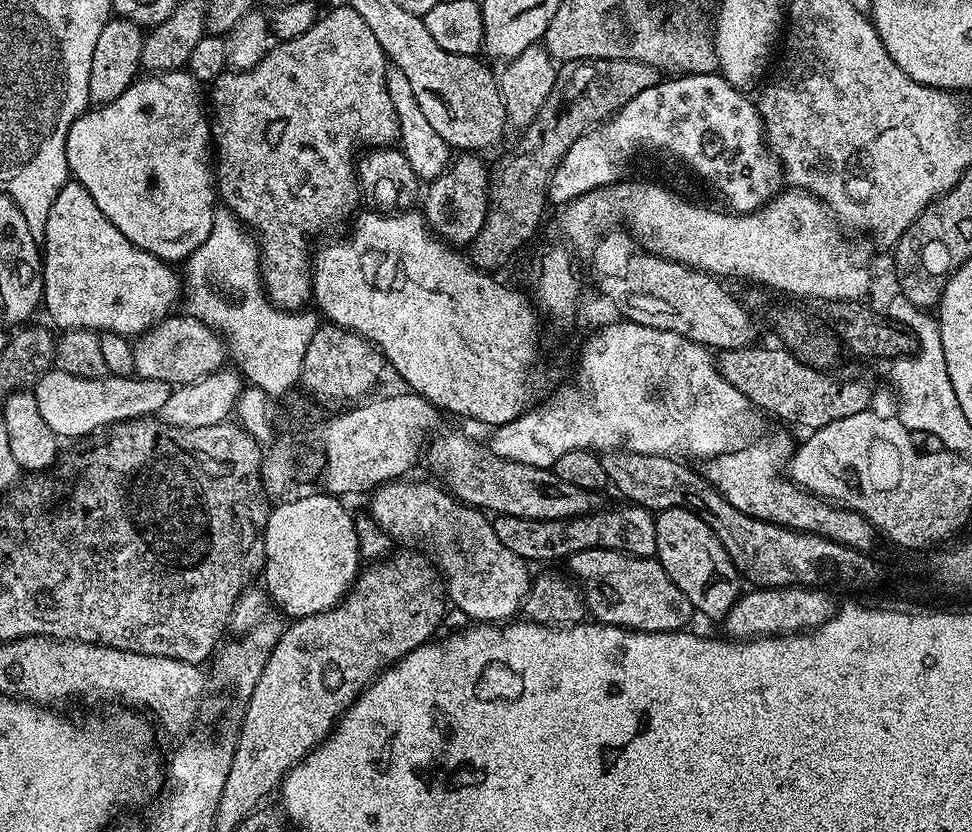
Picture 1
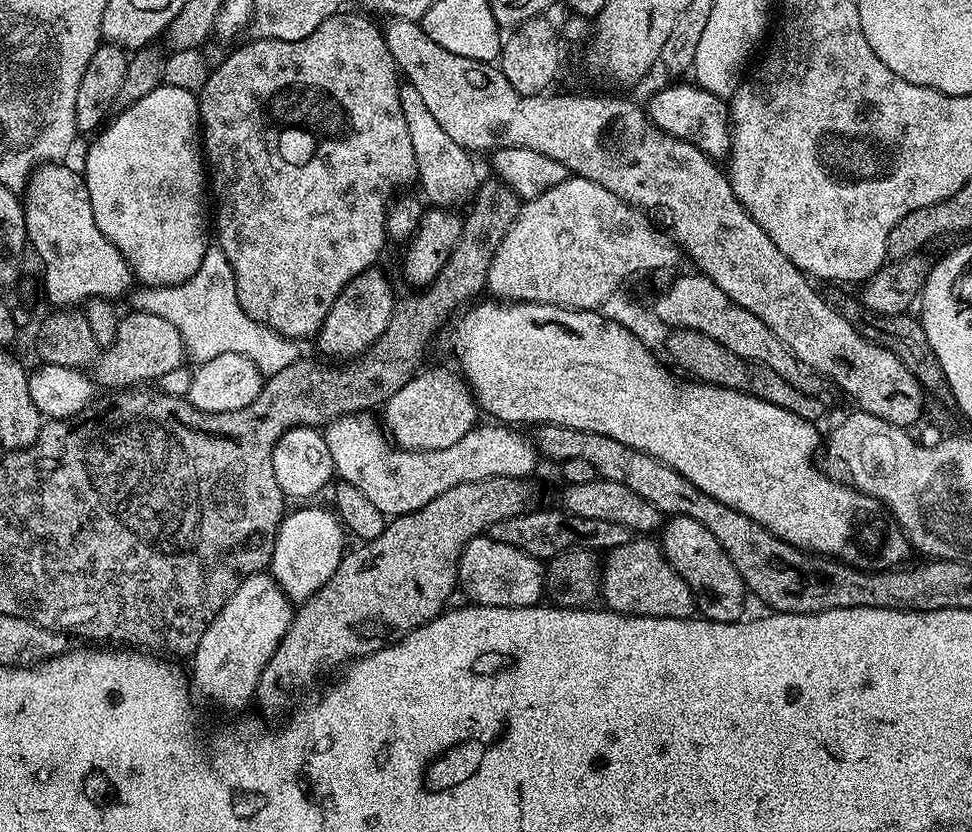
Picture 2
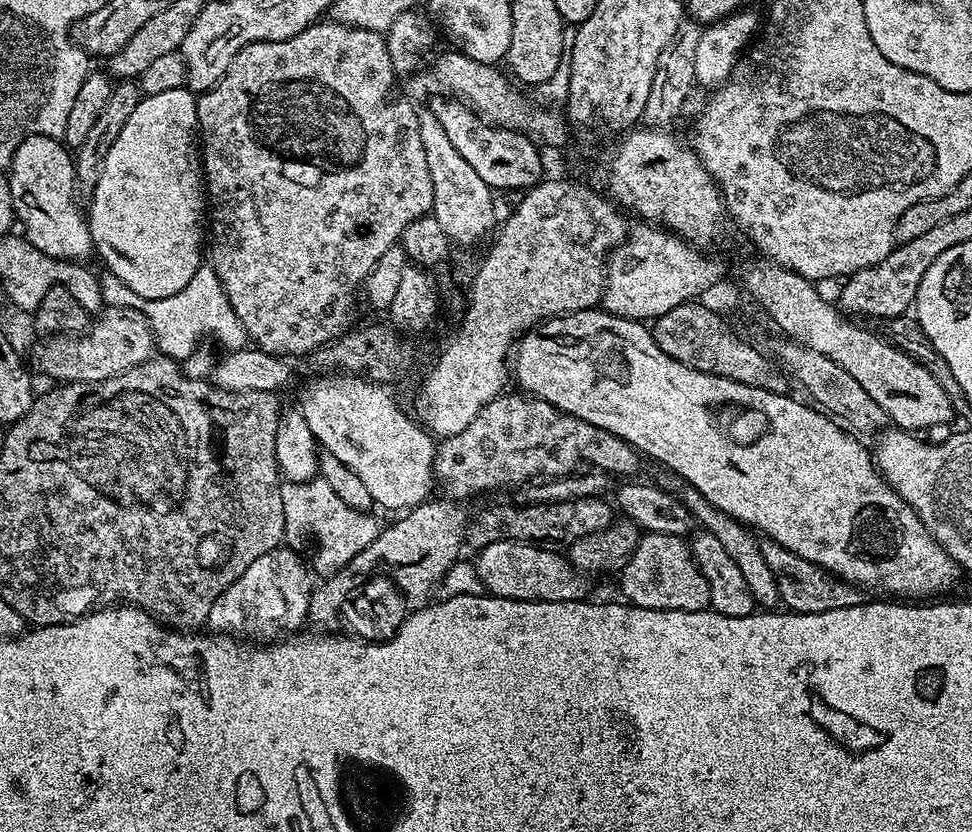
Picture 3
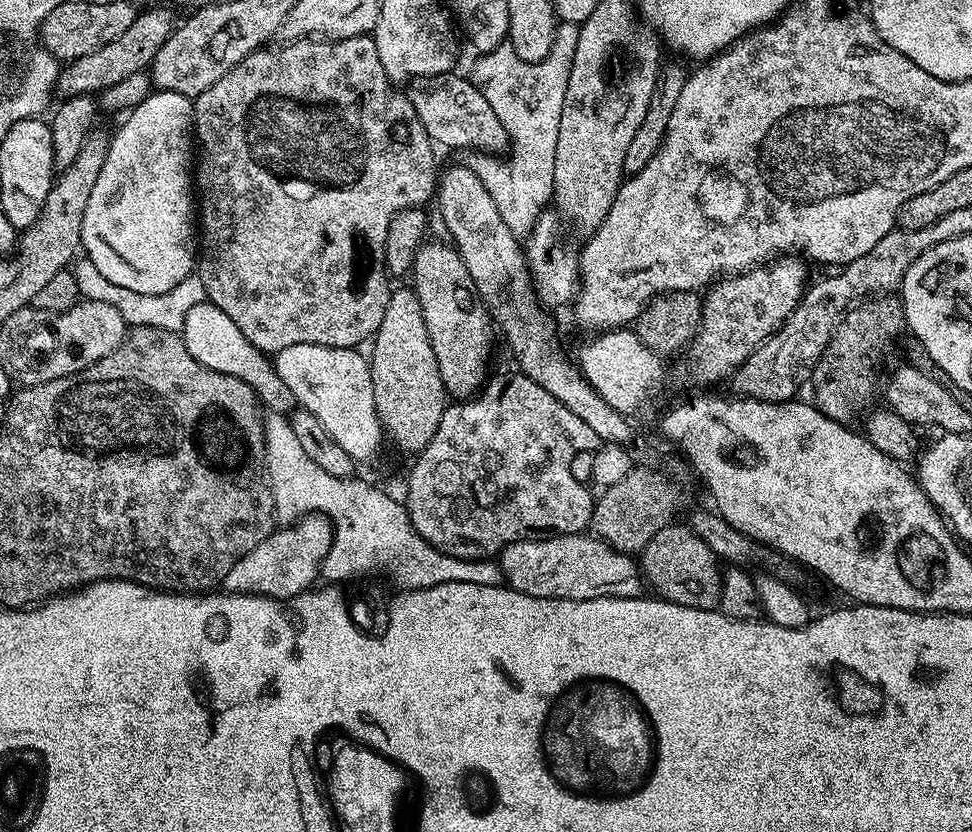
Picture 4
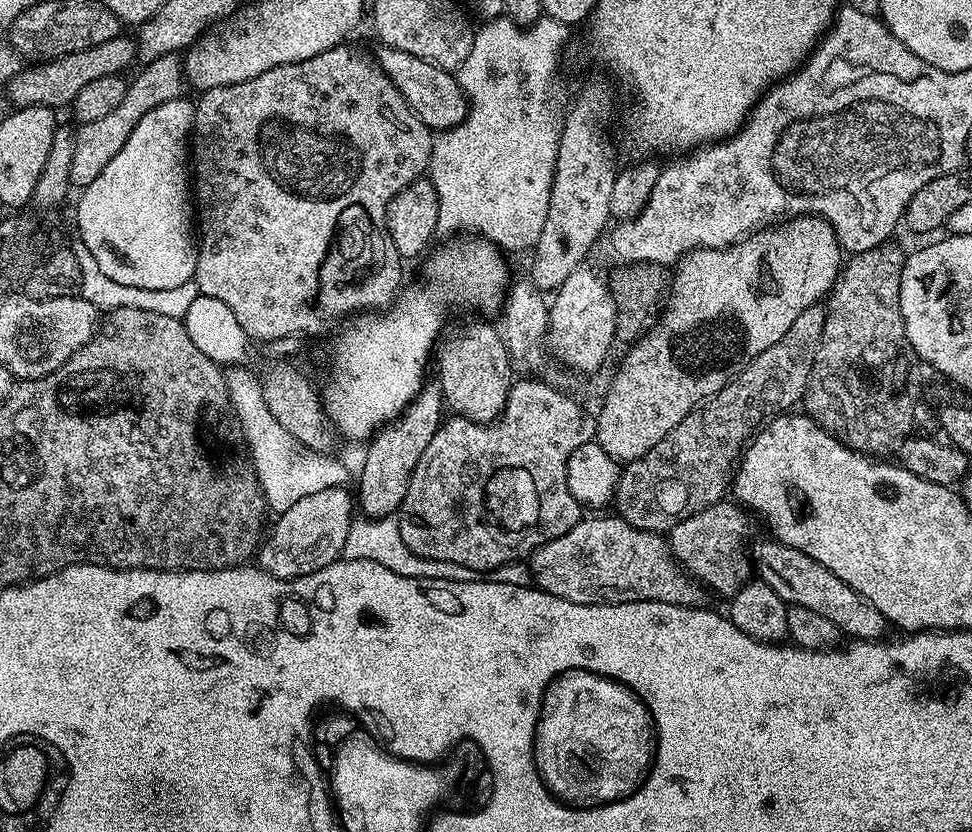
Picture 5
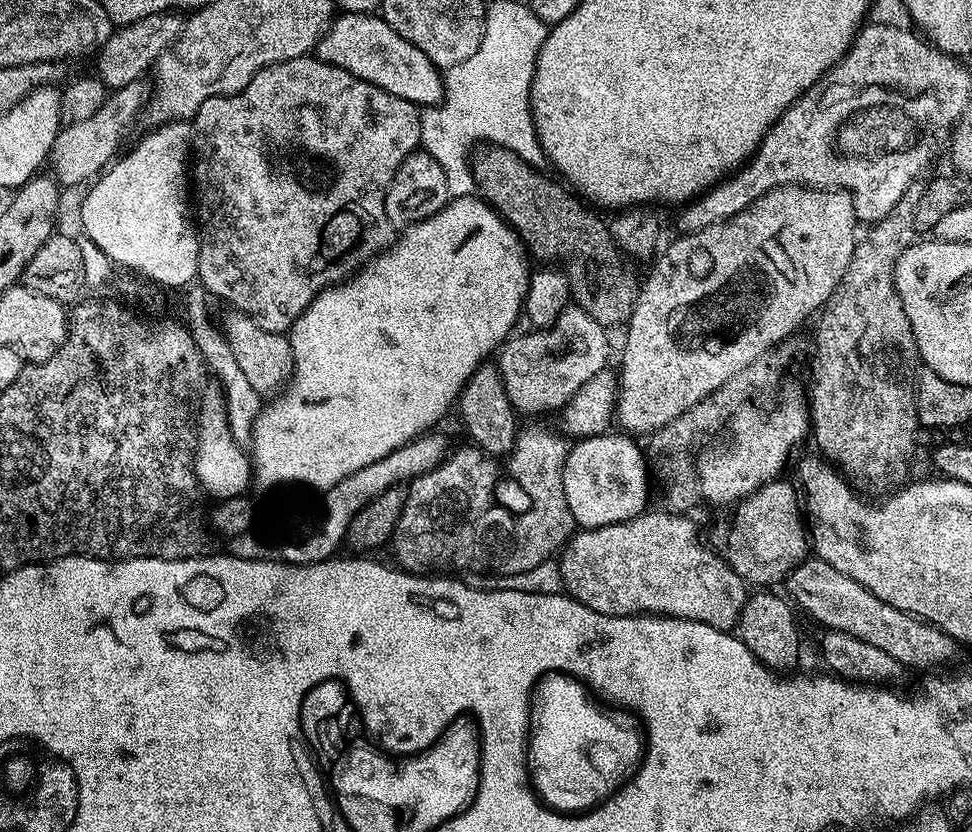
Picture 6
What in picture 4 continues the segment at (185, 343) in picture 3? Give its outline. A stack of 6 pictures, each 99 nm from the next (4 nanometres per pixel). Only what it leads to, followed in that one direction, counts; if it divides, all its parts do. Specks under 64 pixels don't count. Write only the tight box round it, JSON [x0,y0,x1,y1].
[74,258,206,332]

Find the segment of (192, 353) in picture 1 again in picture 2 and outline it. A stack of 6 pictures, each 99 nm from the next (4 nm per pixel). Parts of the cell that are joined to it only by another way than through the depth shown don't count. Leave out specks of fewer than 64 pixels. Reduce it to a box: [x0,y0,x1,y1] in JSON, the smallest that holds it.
[94,311,185,388]

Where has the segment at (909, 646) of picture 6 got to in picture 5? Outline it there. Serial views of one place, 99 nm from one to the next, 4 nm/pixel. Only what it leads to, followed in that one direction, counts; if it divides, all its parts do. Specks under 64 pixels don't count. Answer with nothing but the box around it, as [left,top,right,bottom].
[750,538,886,640]

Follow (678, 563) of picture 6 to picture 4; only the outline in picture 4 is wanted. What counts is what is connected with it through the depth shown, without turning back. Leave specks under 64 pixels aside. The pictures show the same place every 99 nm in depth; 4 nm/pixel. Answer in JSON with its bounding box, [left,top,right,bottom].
[498,532,642,600]

